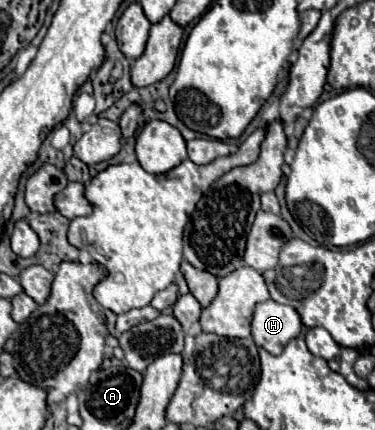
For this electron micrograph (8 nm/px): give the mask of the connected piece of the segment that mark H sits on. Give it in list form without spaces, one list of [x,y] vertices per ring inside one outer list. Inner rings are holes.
[[[267,300],[255,306],[251,320],[251,336],[259,348],[265,348],[269,354],[281,354],[285,344],[301,332],[303,324],[299,314],[285,304],[275,304]]]

